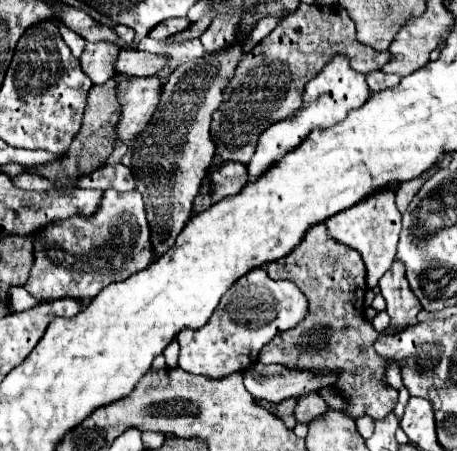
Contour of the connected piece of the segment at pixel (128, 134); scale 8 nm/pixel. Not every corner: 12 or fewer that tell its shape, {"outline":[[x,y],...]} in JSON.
{"outline":[[116,73],[116,145],[132,141],[158,107],[160,77]]}

